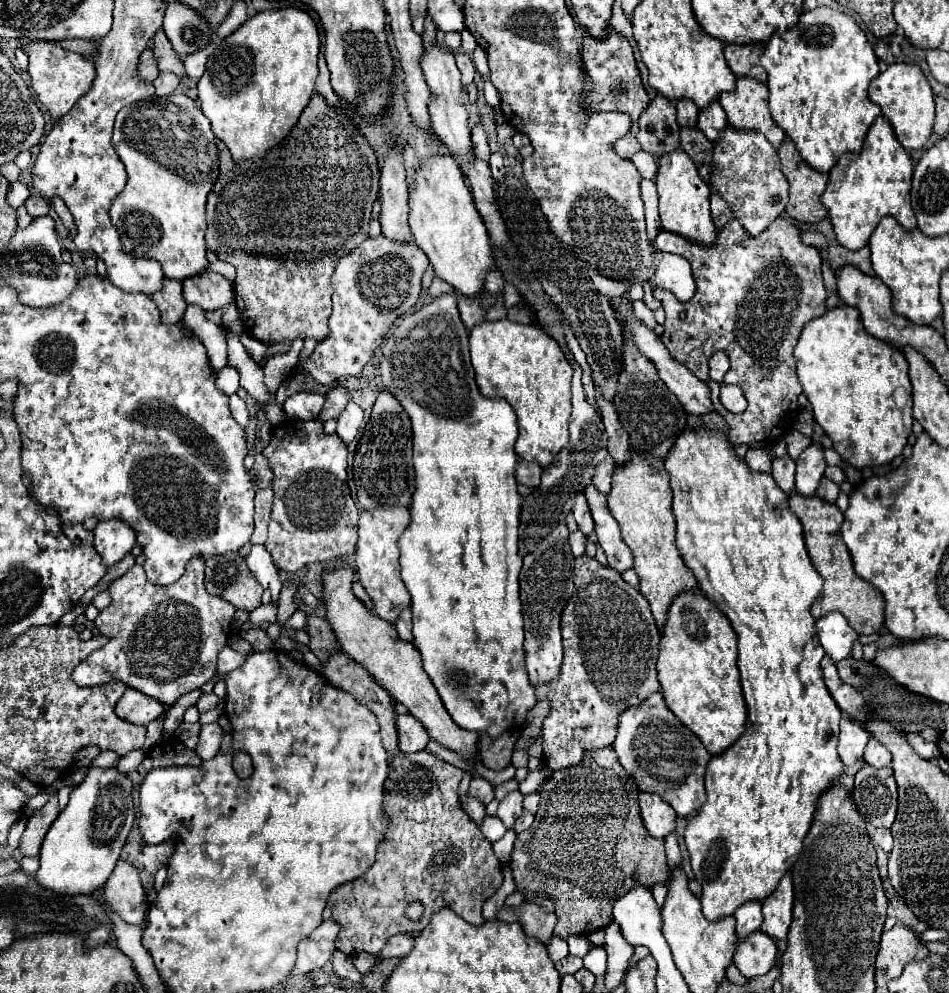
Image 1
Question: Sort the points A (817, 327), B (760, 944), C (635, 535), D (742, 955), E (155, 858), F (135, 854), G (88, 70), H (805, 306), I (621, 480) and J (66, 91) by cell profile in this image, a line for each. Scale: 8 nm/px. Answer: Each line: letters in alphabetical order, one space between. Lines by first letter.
A
B D
C I
E F
G J
H

